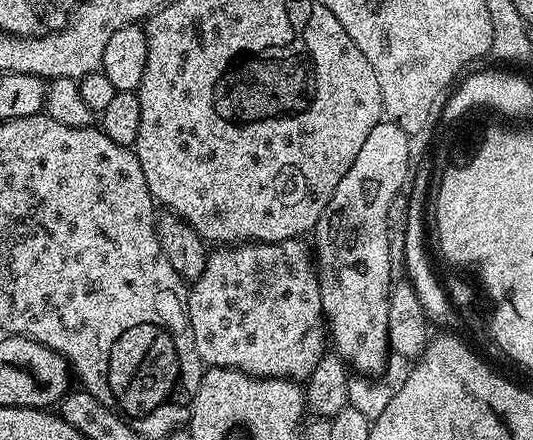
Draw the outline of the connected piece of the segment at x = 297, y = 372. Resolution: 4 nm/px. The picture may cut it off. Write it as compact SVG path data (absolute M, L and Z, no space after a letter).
M295 238L281 240L271 244L259 244L247 242L233 246L218 246L206 257L206 269L200 278L196 278L189 285L186 298L186 313L190 316L190 329L196 346L196 354L202 359L203 365L212 368L235 368L238 372L244 372L248 376L275 376L277 380L289 380L291 382L305 382L316 369L323 353L328 348L328 325L326 317L322 314L322 299L320 298L320 286L316 271L316 260L312 255L312 248L305 239Z

